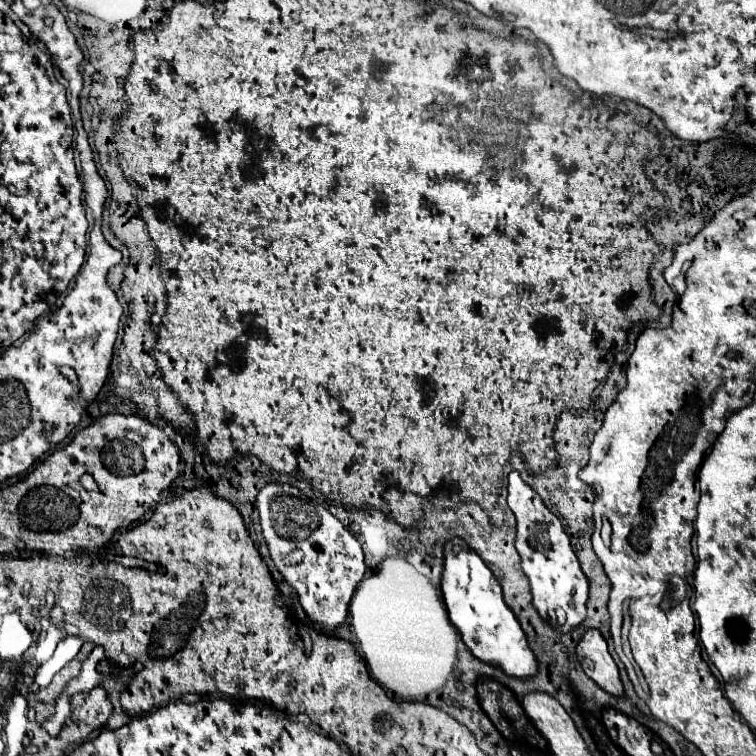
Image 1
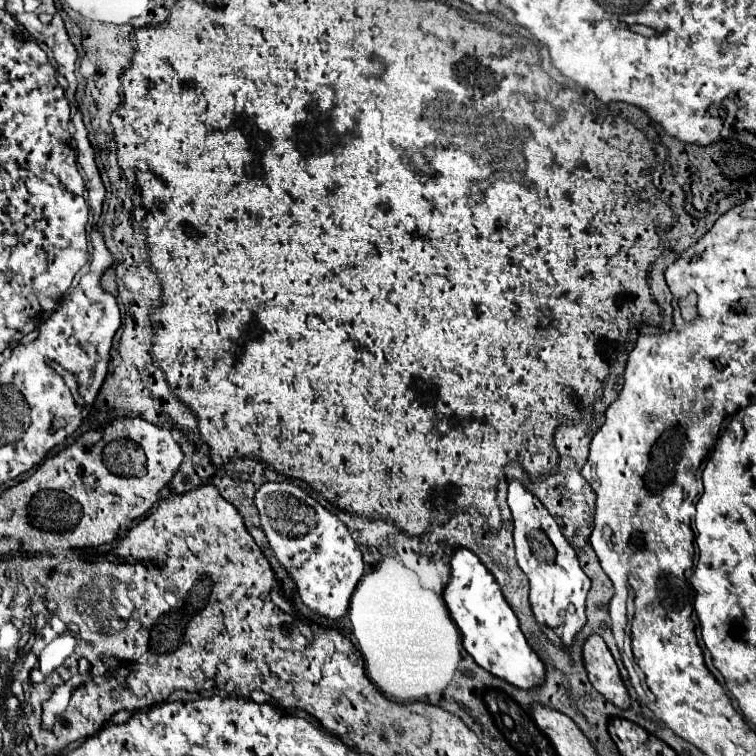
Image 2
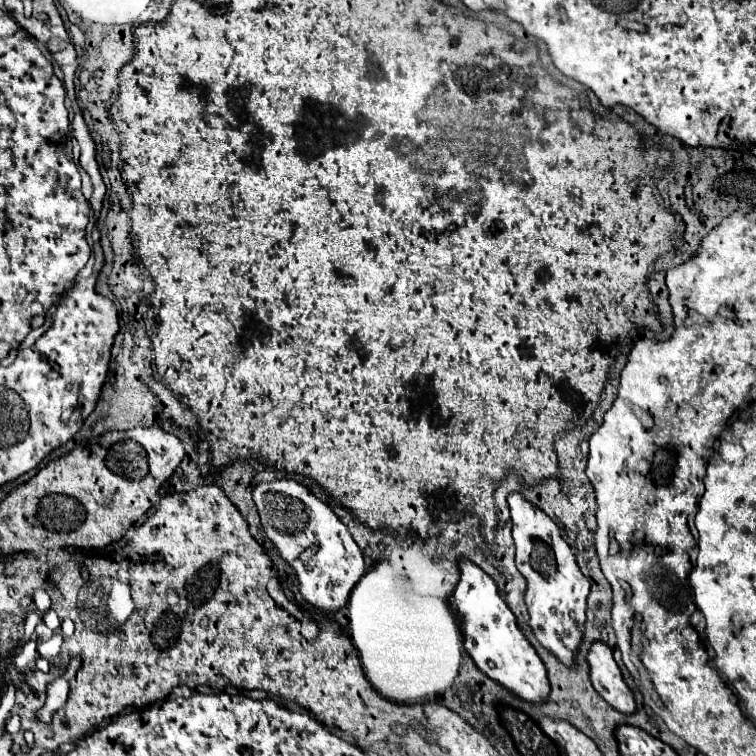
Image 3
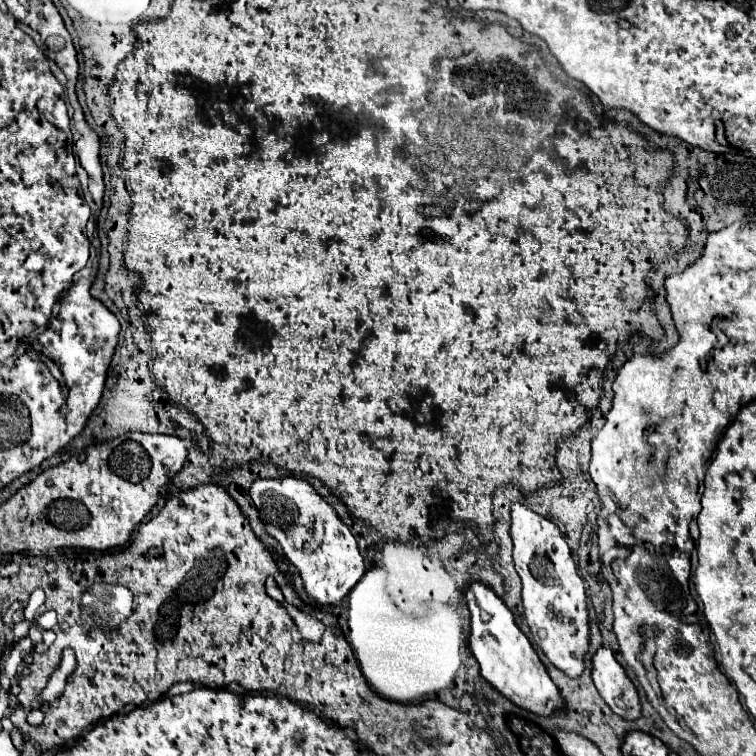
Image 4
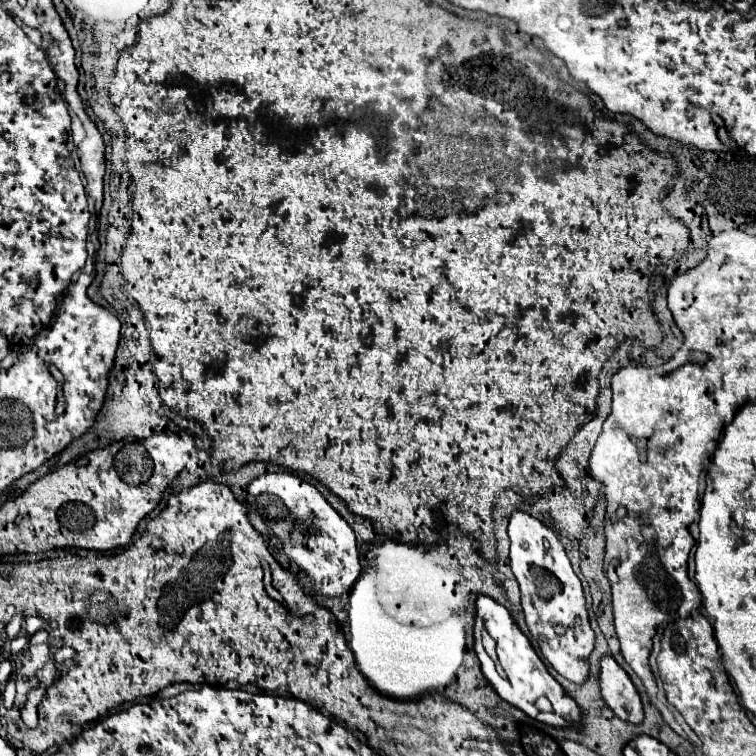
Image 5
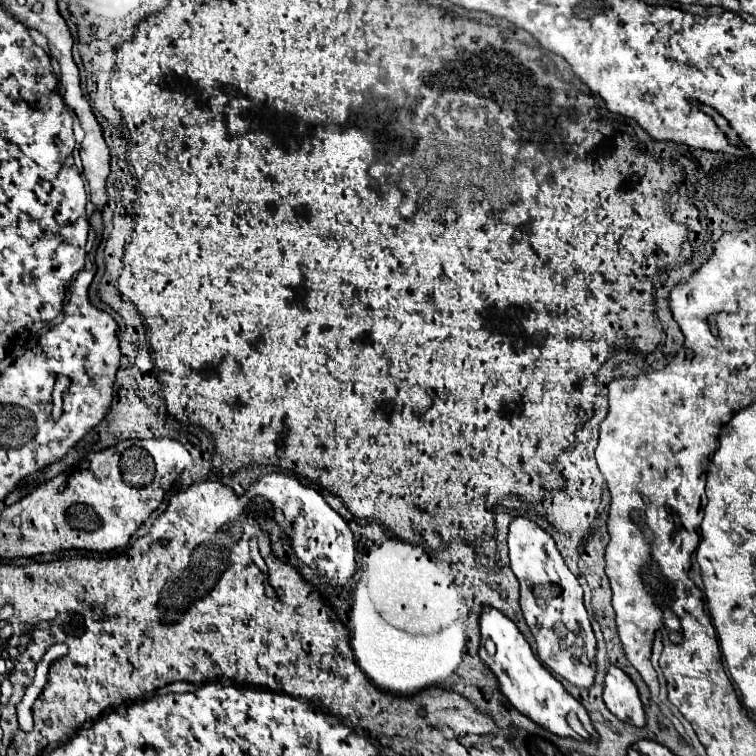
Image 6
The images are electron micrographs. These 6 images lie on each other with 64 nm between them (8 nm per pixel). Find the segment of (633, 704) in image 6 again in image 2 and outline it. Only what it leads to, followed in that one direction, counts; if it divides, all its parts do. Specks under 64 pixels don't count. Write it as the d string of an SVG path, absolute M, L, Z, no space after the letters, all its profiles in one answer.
M592 634L584 642L582 658L584 658L584 668L588 672L592 686L618 708L628 708L630 696L622 684L618 666L614 662L606 642L598 634Z

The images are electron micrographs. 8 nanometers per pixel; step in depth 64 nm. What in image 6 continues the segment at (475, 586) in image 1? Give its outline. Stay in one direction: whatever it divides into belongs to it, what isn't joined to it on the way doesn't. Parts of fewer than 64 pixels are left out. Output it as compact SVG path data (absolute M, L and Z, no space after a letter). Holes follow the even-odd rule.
M484 604L482 614L480 614L480 634L482 634L482 642L480 642L480 658L484 660L484 664L488 666L488 670L496 676L500 692L506 696L506 700L520 710L524 716L528 716L530 720L534 720L536 724L540 724L542 728L558 734L558 736L572 736L572 738L582 738L578 736L570 724L566 722L566 714L574 712L578 716L578 720L582 722L582 726L590 732L590 736L594 734L592 722L584 710L584 706L572 698L564 686L542 666L542 662L534 656L530 644L526 642L526 638L522 636L522 632L516 628L516 624L498 608ZM484 638L492 638L496 642L496 656L488 656L488 652L484 650Z

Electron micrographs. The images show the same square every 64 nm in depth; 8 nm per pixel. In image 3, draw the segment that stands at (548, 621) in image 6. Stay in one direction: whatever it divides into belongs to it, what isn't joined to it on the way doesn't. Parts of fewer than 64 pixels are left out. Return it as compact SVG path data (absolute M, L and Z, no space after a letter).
M520 492L508 496L508 506L512 514L512 538L516 544L516 566L528 582L526 606L530 626L546 650L558 656L566 666L574 666L574 654L582 640L586 622L590 582L580 572L572 548L560 536L558 524L546 512L528 502Z

